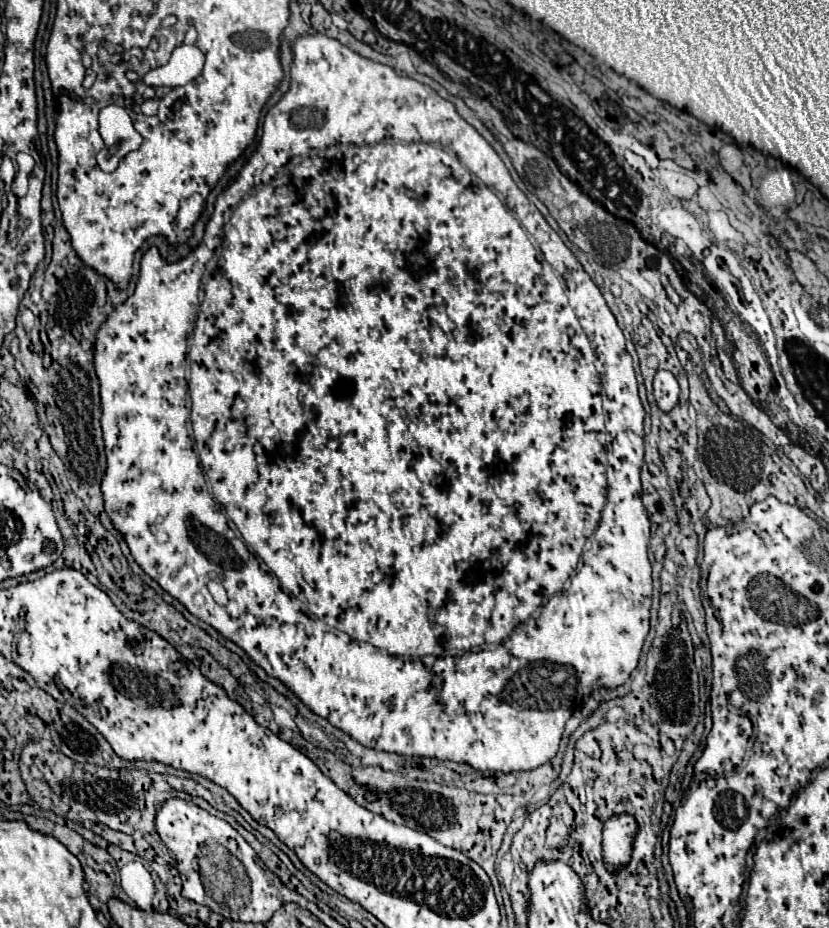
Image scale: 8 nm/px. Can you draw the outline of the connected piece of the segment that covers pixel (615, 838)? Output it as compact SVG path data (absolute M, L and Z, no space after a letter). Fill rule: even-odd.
M629 814L615 816L605 822L603 842L609 842L609 866L611 872L617 872L631 858L631 842L635 836L637 824Z

